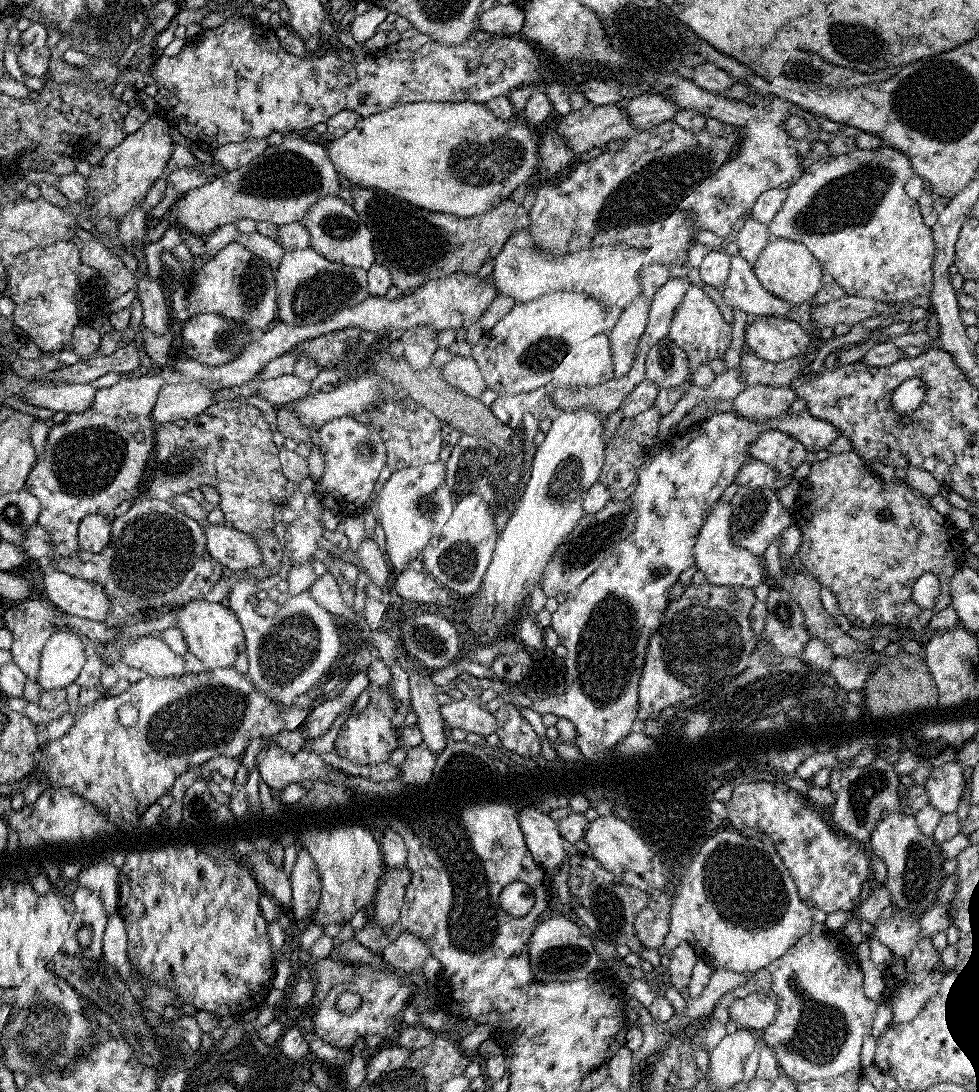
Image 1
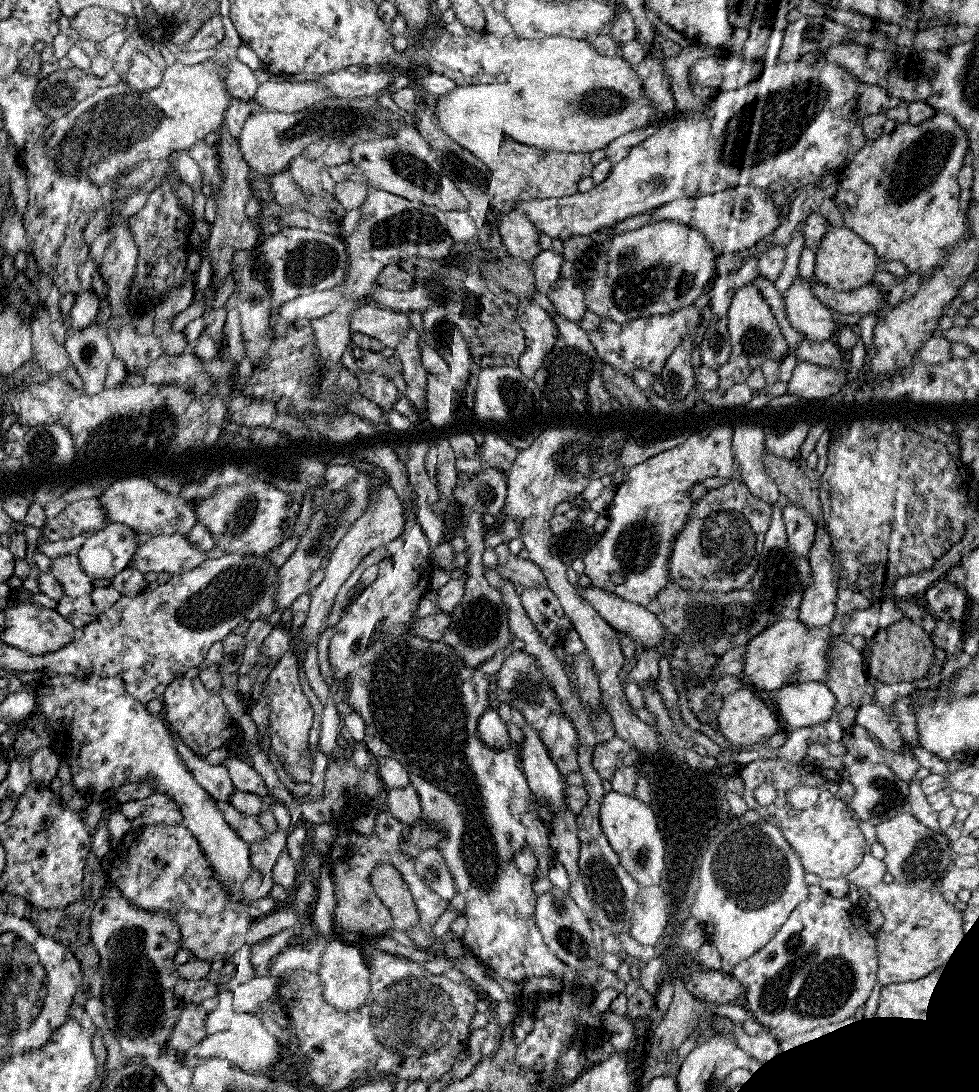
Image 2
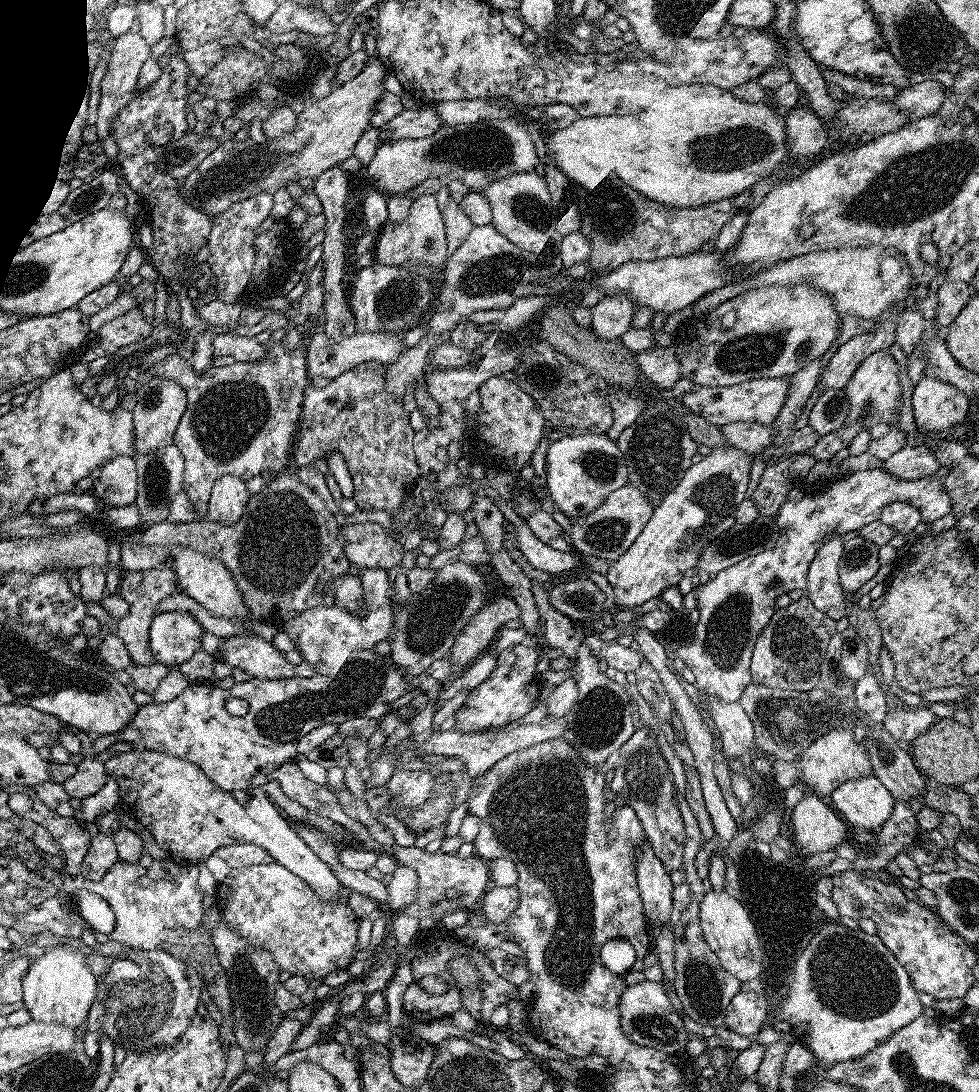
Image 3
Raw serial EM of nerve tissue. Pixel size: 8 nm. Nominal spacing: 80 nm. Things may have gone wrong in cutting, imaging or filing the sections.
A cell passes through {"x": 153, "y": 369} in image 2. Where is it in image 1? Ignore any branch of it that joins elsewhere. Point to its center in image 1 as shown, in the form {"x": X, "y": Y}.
{"x": 76, "y": 399}

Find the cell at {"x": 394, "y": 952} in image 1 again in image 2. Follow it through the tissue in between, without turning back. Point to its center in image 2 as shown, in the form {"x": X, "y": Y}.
{"x": 432, "y": 869}

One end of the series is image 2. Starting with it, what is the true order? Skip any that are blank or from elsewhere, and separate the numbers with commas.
2, 3, 1

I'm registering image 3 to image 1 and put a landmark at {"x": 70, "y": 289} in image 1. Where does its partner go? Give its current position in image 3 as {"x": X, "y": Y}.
{"x": 258, "y": 236}

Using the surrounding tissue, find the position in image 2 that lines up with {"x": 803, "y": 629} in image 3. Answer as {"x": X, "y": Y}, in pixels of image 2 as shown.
{"x": 735, "y": 522}

